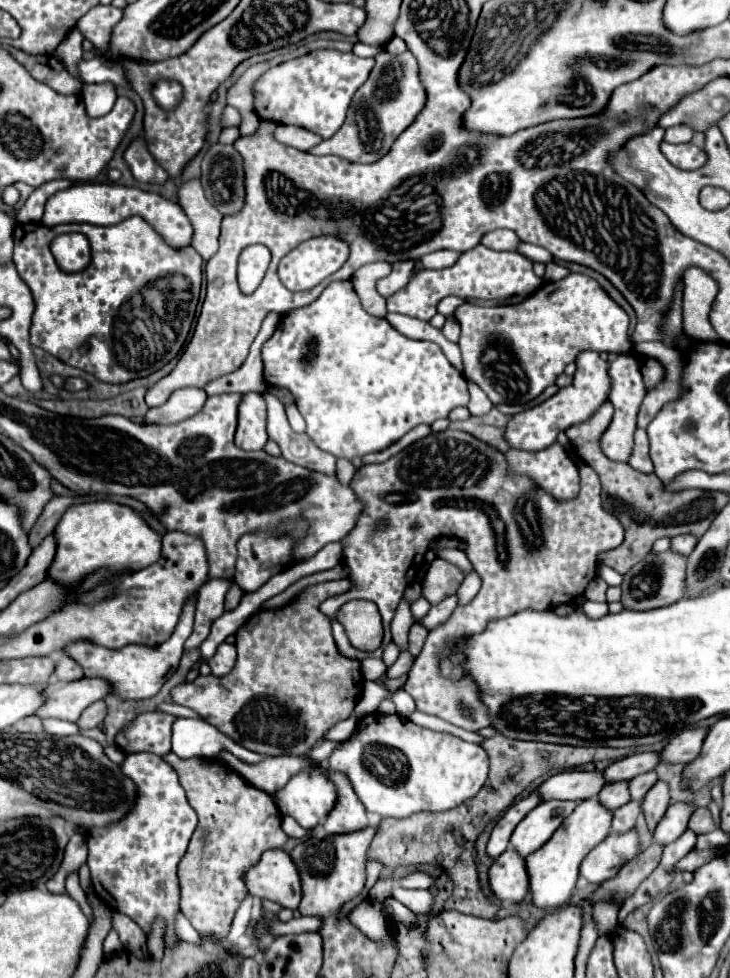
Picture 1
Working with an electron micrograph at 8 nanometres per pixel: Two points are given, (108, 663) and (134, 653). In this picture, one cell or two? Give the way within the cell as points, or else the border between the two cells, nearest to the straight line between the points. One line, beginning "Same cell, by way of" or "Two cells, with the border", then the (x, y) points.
Same cell, by way of (125, 660)

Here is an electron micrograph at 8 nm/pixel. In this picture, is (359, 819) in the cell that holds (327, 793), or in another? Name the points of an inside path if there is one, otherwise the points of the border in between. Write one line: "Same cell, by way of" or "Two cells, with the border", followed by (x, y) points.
Two cells, with the border (320, 827), (325, 823), (327, 814), (333, 809), (337, 801), (337, 787), (322, 771)

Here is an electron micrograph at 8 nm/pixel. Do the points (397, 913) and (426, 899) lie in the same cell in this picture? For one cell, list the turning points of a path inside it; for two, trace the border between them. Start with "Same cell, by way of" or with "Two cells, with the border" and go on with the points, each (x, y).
Two cells, with the border (390, 896), (397, 899), (399, 902), (403, 903), (405, 906), (407, 906), (407, 908), (409, 908), (409, 910), (413, 911), (415, 914)

